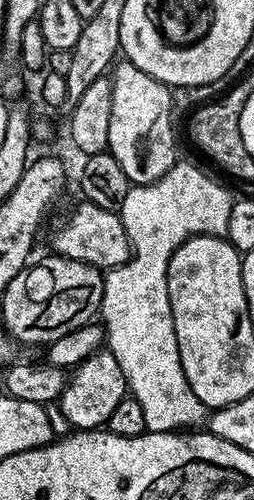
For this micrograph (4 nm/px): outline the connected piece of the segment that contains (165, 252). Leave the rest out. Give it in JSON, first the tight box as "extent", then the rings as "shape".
{"extent":[98,162,234,432],"shape":[[[178,162],[173,168],[166,170],[166,174],[162,174],[162,178],[158,178],[154,182],[150,182],[149,184],[132,184],[126,194],[126,202],[122,202],[122,206],[120,207],[118,215],[128,235],[128,241],[132,244],[132,256],[122,266],[110,268],[104,272],[104,293],[102,294],[102,302],[100,303],[98,316],[102,321],[102,327],[106,333],[107,351],[111,352],[113,358],[116,359],[116,365],[122,370],[124,383],[130,396],[137,399],[139,405],[142,406],[147,431],[175,432],[177,430],[192,430],[197,426],[203,425],[210,415],[210,409],[200,401],[198,394],[194,394],[194,390],[190,390],[190,382],[186,382],[186,374],[182,370],[182,358],[178,354],[178,338],[174,334],[174,314],[172,313],[170,294],[168,293],[168,267],[170,266],[170,258],[176,253],[178,246],[182,246],[190,238],[194,238],[195,236],[227,237],[227,227],[229,225],[233,201],[234,196],[231,196],[218,181],[211,180],[202,169],[195,168],[192,164]]]}

